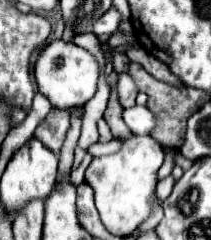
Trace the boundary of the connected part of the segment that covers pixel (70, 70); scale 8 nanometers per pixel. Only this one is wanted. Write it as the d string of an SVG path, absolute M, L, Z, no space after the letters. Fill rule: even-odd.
M63 40L51 42L35 62L35 80L37 80L39 92L45 94L55 108L85 106L97 92L99 74L101 74L101 66L89 50Z

